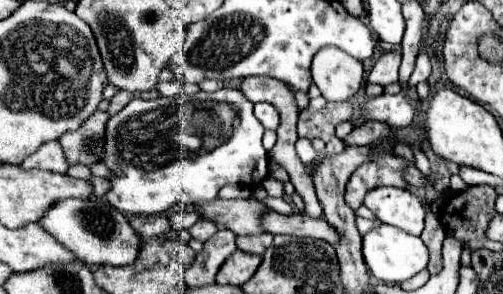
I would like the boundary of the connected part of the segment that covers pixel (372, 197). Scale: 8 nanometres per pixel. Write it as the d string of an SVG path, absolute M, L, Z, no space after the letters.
M376 187L368 191L364 205L382 223L394 225L410 235L420 235L424 229L424 203L408 189Z

